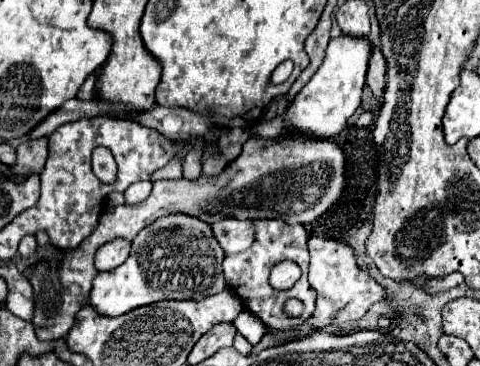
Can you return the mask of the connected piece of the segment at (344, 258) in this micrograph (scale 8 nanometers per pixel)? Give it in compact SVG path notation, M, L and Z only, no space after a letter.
M309 237L309 253L311 253L309 283L317 291L317 309L313 317L299 327L301 331L361 319L371 305L387 297L387 291L365 269L357 265L353 247L349 247L345 241L337 241L331 237Z

